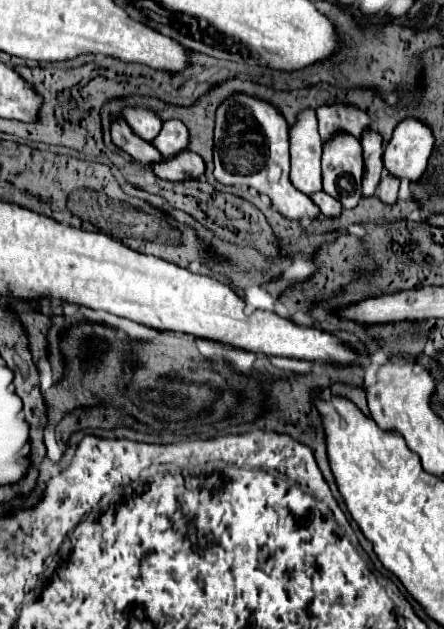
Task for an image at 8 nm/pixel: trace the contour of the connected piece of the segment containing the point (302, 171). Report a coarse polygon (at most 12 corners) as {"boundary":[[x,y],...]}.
{"boundary":[[316,113],[290,129],[292,185],[322,191],[322,141]]}

